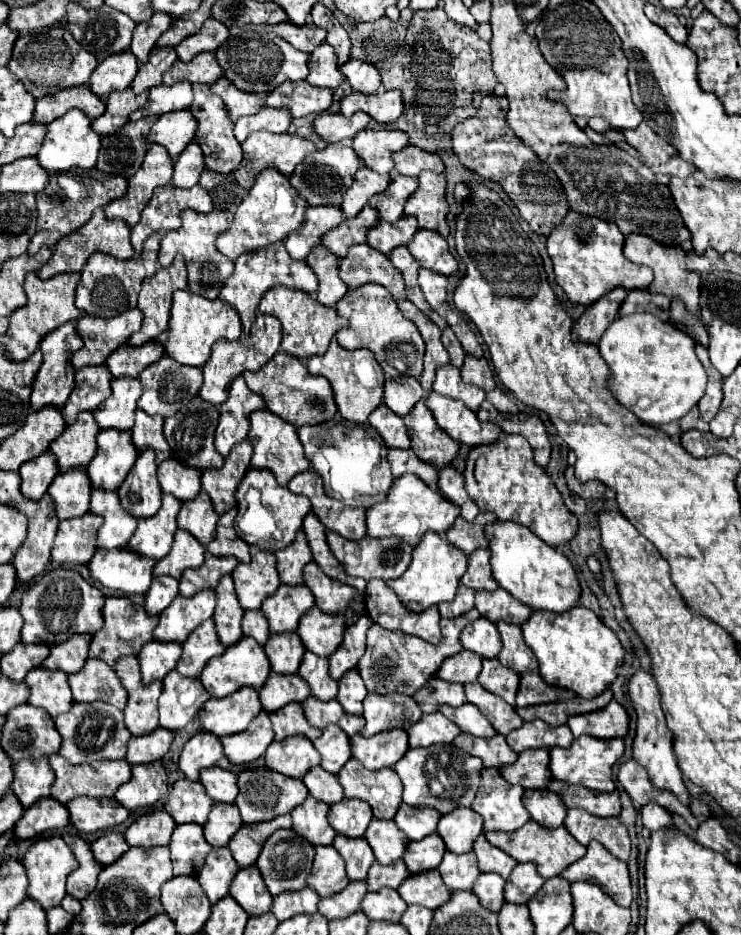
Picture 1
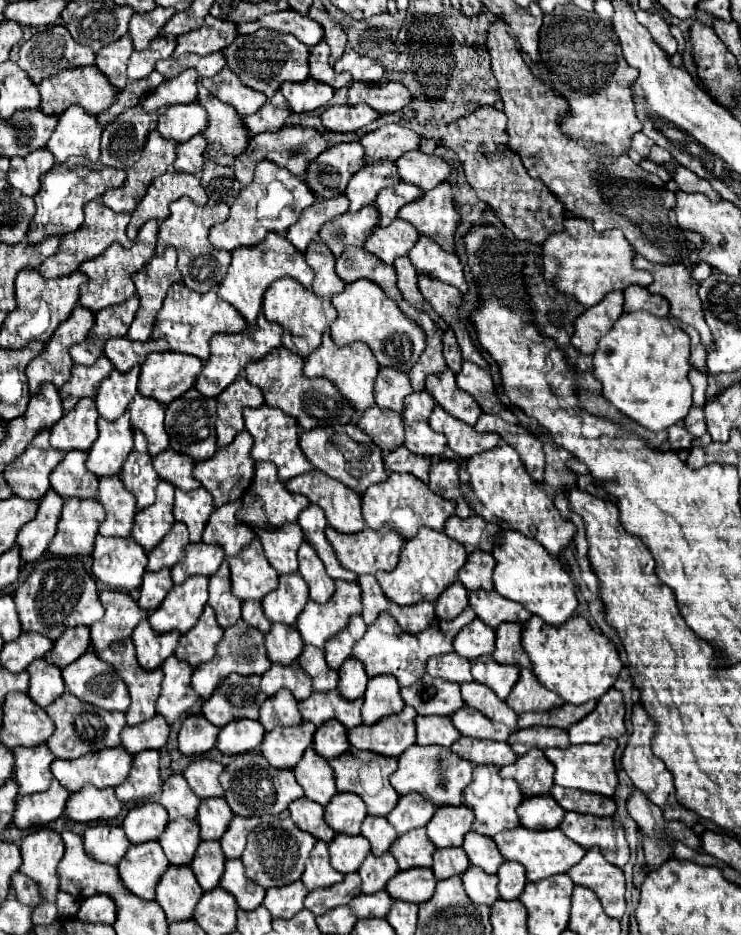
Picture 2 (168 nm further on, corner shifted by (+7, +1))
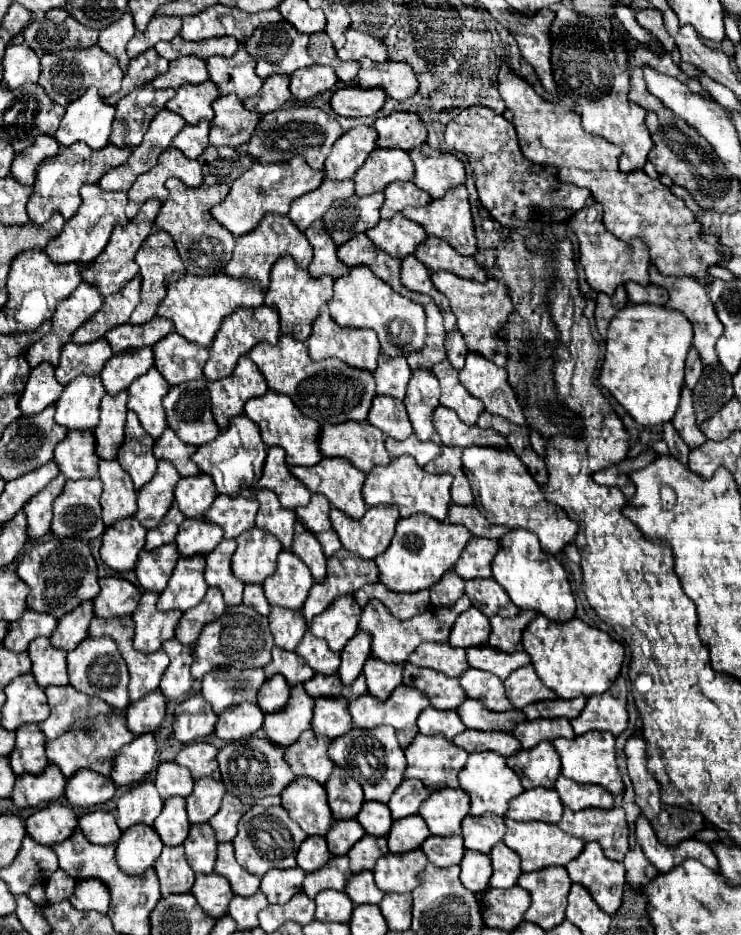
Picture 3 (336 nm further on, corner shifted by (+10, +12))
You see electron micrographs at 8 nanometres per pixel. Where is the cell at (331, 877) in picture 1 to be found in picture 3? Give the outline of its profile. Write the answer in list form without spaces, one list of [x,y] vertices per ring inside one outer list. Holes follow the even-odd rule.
[[[312,835],[312,837],[306,837],[304,845],[300,845],[298,849],[298,867],[302,867],[306,873],[312,873],[320,867],[324,867],[330,859],[330,851],[328,851],[328,845],[326,845],[326,839],[320,837],[320,835]]]

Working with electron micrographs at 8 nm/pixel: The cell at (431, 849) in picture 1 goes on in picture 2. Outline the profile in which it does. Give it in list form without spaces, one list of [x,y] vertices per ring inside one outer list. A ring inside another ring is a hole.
[[[415,828],[403,836],[399,836],[389,852],[397,858],[401,870],[415,868],[415,866],[431,866],[435,844],[427,838],[425,828]]]

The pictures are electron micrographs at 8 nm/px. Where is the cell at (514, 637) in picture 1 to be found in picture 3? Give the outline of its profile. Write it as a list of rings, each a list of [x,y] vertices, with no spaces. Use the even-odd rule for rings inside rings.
[[[520,611],[516,617],[492,617],[490,619],[490,645],[506,651],[506,653],[514,653],[514,651],[522,651],[522,633],[524,629],[530,625],[530,621],[536,617],[536,611]]]

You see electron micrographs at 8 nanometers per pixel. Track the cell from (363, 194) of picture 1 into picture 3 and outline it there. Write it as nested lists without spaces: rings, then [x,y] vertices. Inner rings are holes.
[[[374,149],[368,161],[358,169],[354,183],[356,195],[370,195],[384,191],[392,181],[412,181],[414,165],[406,151],[400,149]]]

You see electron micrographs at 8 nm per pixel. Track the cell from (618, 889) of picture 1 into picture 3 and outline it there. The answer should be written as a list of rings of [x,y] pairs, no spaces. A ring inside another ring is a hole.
[[[586,843],[580,857],[572,859],[566,865],[566,871],[572,883],[580,883],[590,891],[590,895],[604,913],[616,913],[626,885],[622,863],[608,861],[600,845]]]

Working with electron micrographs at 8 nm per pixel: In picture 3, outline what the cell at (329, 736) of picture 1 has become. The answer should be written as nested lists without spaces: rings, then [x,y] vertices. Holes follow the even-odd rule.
[[[318,697],[314,705],[312,729],[316,735],[324,737],[340,737],[352,729],[352,717],[348,713],[348,701],[344,697],[326,699]]]

